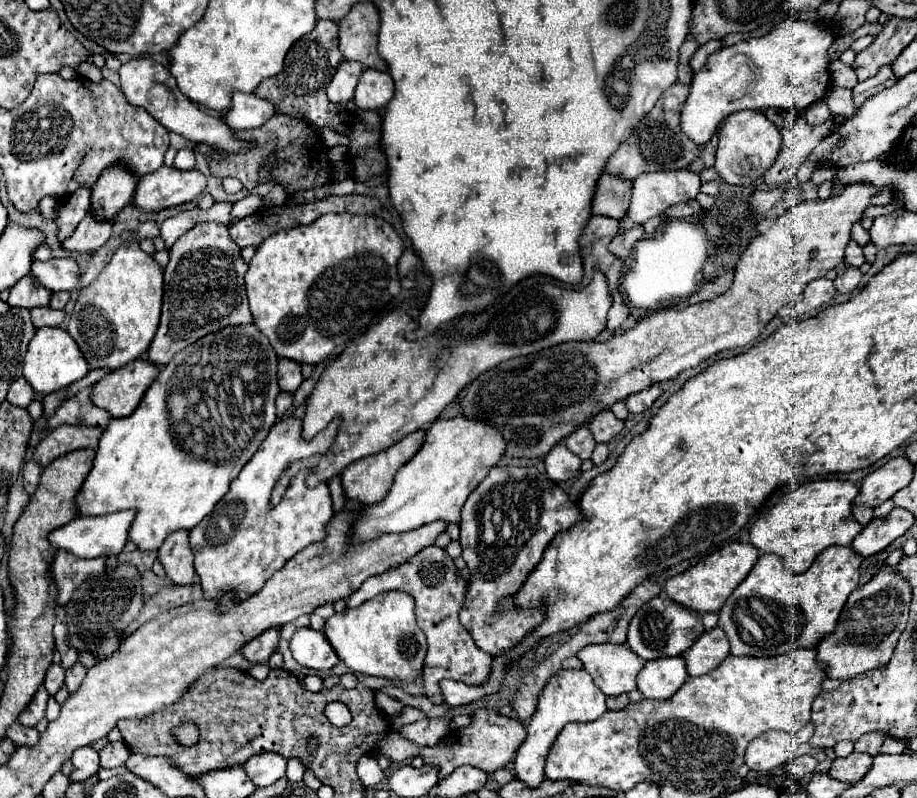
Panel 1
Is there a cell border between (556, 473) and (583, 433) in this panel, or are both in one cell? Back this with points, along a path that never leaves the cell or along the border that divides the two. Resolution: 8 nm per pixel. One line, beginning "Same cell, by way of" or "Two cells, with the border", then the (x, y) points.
Two cells, with the border (562, 442), (565, 444), (565, 447), (569, 449), (569, 451), (572, 451), (573, 453), (575, 453), (575, 455), (578, 455), (582, 460)

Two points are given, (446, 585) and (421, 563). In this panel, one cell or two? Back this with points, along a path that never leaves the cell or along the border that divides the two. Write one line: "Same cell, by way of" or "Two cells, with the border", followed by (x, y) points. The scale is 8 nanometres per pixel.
Same cell, by way of (434, 572)

